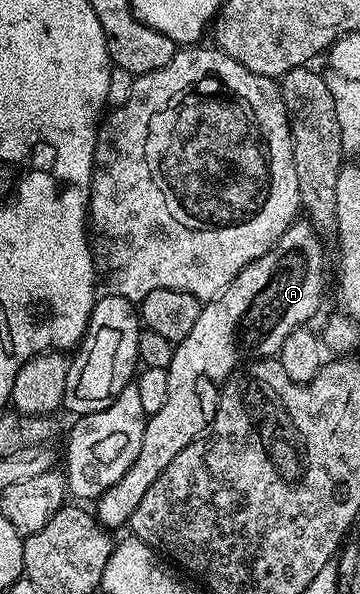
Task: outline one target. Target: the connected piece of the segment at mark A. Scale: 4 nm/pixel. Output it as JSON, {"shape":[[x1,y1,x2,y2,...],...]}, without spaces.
{"shape":[[297,219,292,226,274,243,266,255,241,271,234,278,232,285,221,297,207,302,201,308,198,320,186,339,182,339,173,351,173,359,167,369,170,388,166,391,166,404,162,411,147,418,145,434,142,435,141,450,129,470,116,483,105,490,95,502,94,516,105,529,116,531,119,525,127,526,132,520,142,495,170,467,174,455,178,455,187,445,193,444,200,432,205,432,211,418,216,416,216,407,220,404,220,391,224,382,236,372,240,361,240,349,252,353,253,358,268,359,279,354,282,343,290,331,309,324,308,320,320,309,320,300,324,297,324,245,320,242,321,234,308,219]]}

